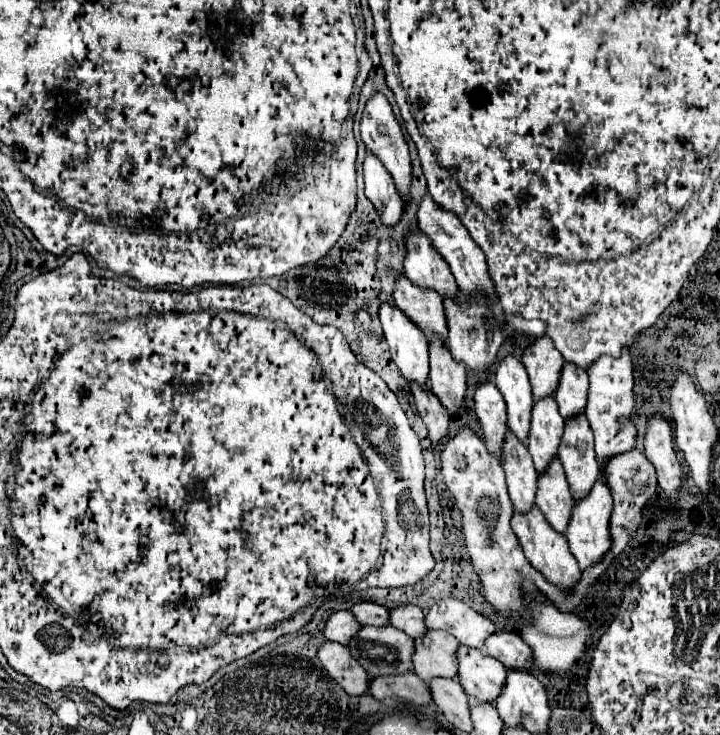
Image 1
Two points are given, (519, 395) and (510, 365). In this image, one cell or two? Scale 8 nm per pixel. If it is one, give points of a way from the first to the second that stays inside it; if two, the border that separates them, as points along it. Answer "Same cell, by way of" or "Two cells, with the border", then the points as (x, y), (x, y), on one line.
Same cell, by way of (521, 381)

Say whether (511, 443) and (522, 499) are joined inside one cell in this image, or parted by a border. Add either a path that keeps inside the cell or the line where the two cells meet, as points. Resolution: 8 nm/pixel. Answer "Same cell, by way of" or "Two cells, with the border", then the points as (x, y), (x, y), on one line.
Same cell, by way of (518, 498)

